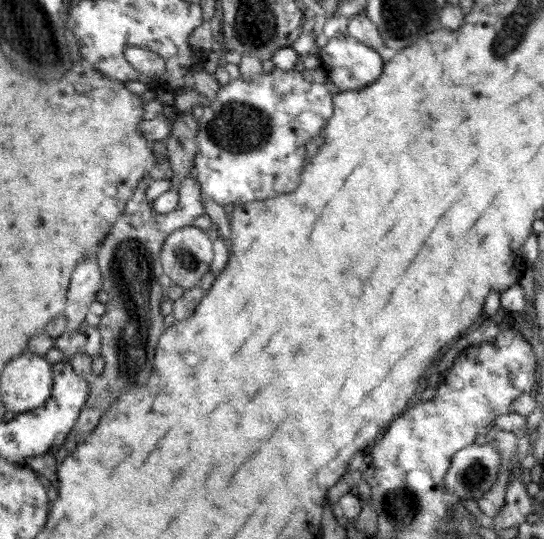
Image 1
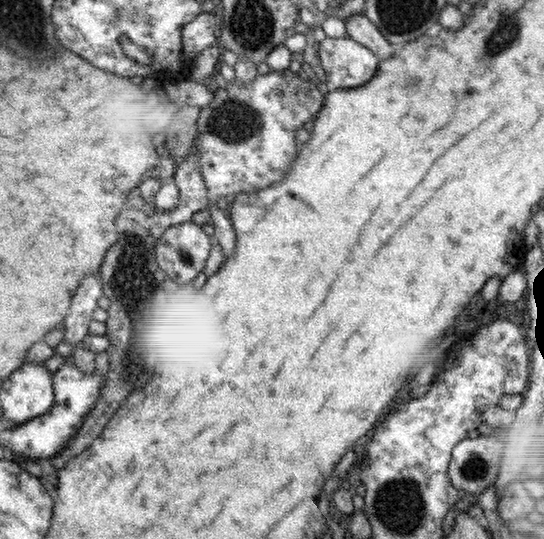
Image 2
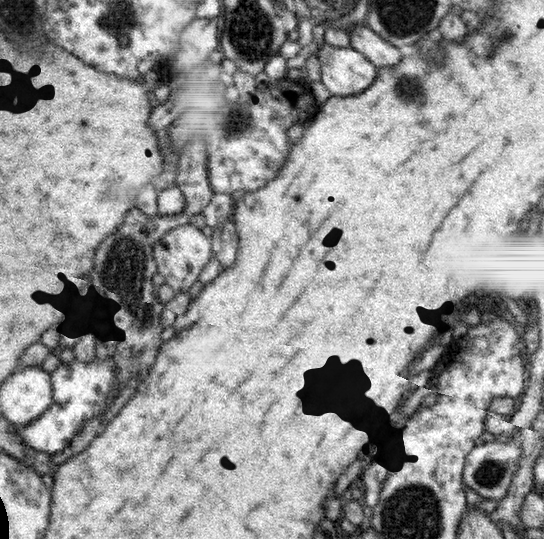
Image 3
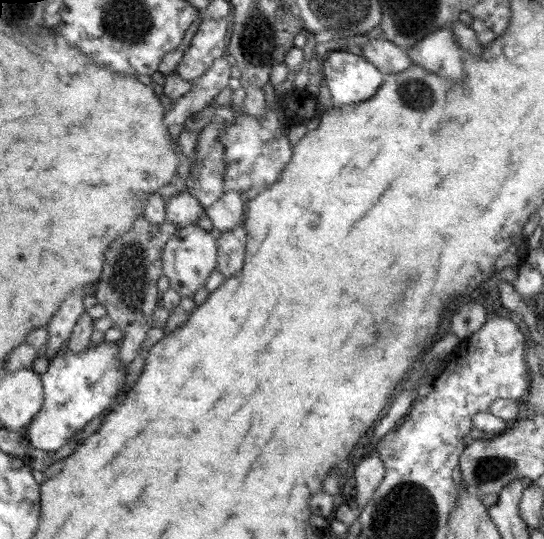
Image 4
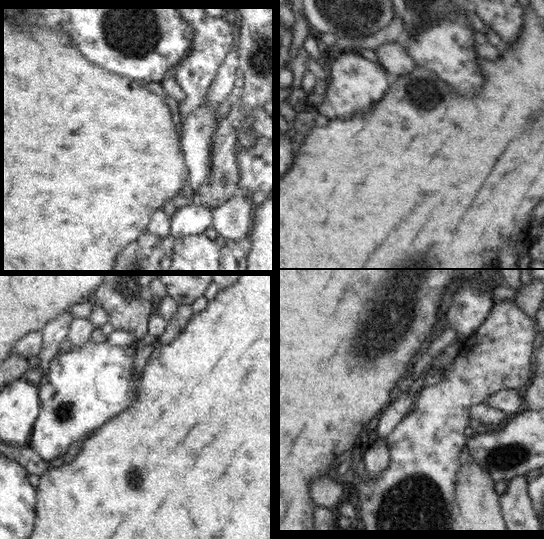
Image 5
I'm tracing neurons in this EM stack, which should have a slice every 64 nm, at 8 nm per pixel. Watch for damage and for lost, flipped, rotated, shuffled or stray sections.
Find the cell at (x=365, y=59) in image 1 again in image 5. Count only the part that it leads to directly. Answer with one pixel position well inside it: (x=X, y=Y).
(x=355, y=85)

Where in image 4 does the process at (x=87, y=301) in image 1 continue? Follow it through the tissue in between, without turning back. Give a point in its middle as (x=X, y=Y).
(x=61, y=326)

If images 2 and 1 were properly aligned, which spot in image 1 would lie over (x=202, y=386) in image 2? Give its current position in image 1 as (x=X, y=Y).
(x=197, y=380)

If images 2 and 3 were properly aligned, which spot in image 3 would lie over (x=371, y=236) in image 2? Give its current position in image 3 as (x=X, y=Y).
(x=370, y=240)

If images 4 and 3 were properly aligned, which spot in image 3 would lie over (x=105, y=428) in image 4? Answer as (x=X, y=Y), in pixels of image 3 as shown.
(x=111, y=430)

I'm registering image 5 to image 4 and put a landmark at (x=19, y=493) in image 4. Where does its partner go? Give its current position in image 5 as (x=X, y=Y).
(x=17, y=499)

